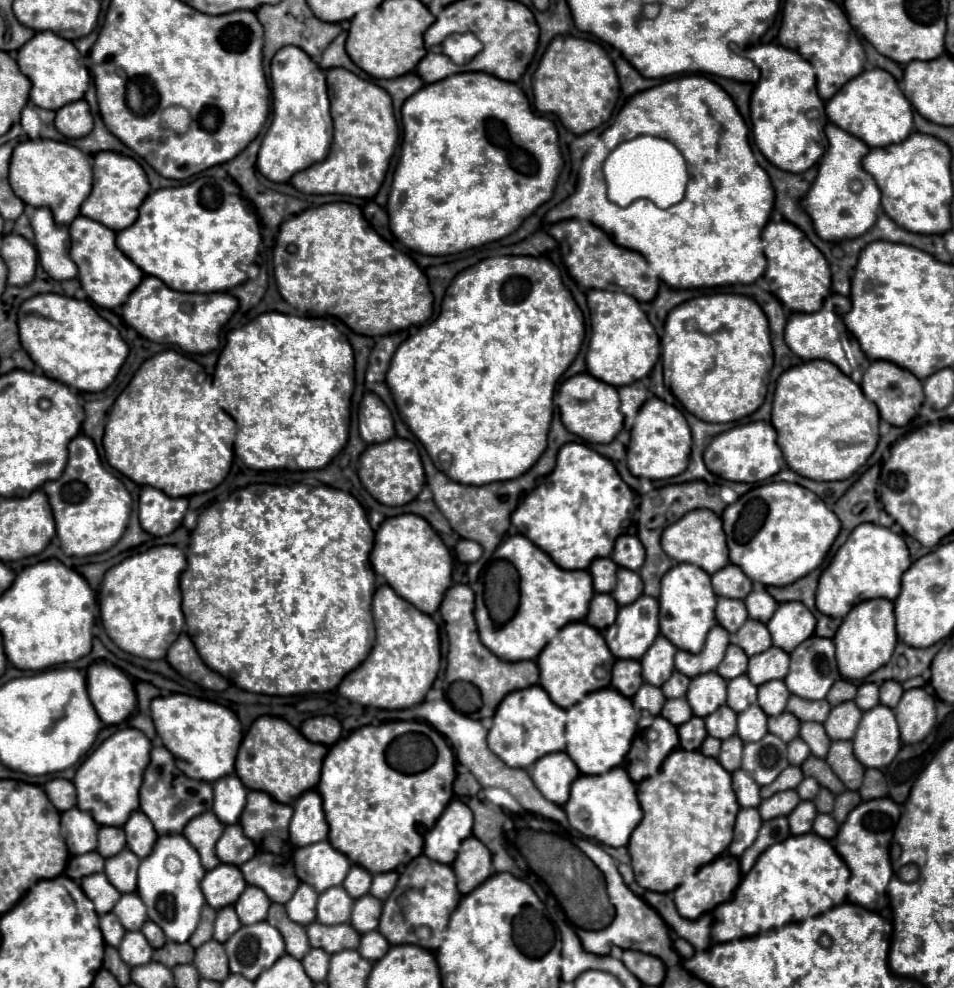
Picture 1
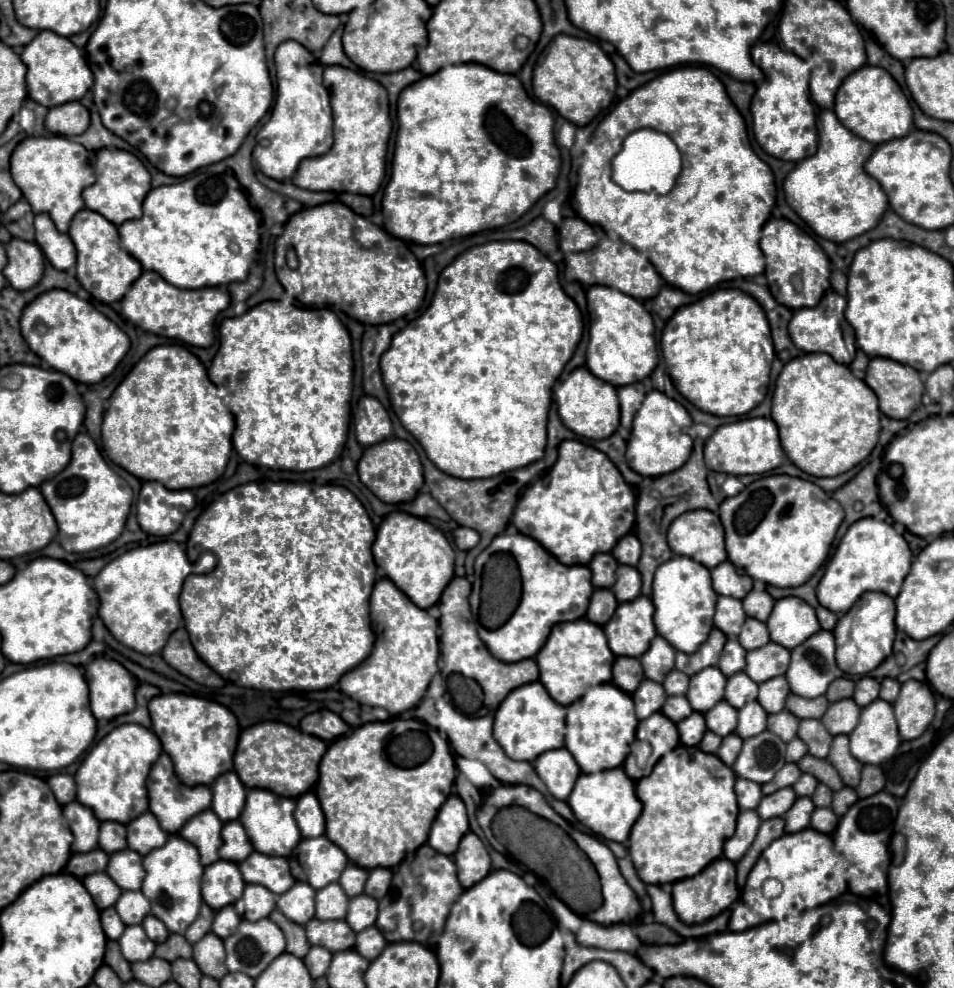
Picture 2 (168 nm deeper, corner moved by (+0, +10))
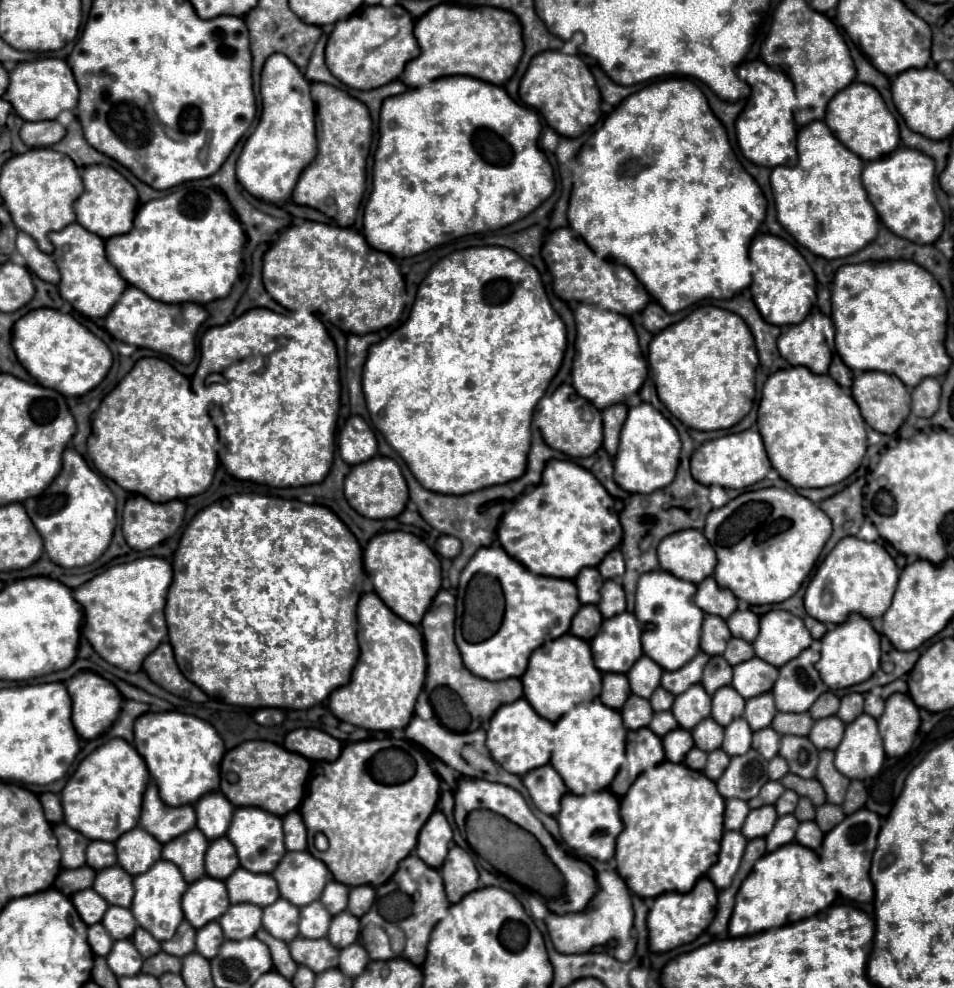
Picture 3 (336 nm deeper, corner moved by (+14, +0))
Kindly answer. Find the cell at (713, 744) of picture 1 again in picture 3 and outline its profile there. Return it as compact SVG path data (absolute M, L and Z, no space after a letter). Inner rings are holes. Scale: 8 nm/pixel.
M693 747L693 751L689 751L689 755L685 757L685 765L693 771L703 771L705 763L707 763L707 753L697 747Z

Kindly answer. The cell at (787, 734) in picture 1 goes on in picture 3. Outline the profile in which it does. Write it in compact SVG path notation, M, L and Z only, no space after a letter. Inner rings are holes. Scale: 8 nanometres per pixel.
M765 727L765 731L755 731L753 733L753 749L759 751L769 761L779 751L779 739L781 737L771 727Z

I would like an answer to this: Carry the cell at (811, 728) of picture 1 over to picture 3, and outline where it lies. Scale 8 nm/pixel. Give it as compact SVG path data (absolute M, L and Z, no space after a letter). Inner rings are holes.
M783 735L779 755L787 761L791 773L795 773L795 775L799 775L803 779L815 777L819 751L813 747L813 743L807 737Z

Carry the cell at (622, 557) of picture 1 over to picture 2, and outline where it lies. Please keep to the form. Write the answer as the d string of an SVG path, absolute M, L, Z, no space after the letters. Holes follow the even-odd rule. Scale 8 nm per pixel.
M627 533L625 537L621 537L615 545L615 549L611 551L611 555L623 563L623 565L637 565L639 557L641 557L641 545L639 539L633 533Z

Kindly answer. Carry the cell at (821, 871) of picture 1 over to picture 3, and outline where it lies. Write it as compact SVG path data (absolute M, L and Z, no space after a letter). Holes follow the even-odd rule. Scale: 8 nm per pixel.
M787 843L785 847L763 855L755 863L755 871L751 871L741 885L729 921L729 937L753 935L807 919L827 909L835 897L837 893L831 887L831 879L819 867L817 853L809 851L809 847L801 847L799 843Z

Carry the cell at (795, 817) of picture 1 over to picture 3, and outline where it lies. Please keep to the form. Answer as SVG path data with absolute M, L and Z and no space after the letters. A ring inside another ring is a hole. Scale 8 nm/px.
M783 815L777 819L773 831L765 837L767 841L767 853L775 851L777 847L785 845L785 843L791 843L795 839L795 831L799 827L799 821L793 817L793 815Z

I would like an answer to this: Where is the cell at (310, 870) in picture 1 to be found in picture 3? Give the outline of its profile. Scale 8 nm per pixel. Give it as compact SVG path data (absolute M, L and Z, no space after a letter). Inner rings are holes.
M289 851L273 871L273 879L277 879L283 899L295 907L305 907L321 897L329 881L329 869L309 851Z

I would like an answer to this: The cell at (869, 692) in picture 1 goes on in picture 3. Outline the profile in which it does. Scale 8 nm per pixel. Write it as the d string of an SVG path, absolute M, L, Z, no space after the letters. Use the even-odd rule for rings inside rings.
M847 693L841 699L841 707L837 711L837 717L843 723L851 723L853 719L857 719L863 713L863 695L861 693Z

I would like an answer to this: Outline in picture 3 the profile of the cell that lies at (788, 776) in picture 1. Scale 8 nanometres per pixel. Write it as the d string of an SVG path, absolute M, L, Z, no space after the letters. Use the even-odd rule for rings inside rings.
M767 781L765 787L761 787L759 795L749 801L749 807L757 809L763 805L775 805L775 801L783 795L783 791L785 791L785 787L779 781Z

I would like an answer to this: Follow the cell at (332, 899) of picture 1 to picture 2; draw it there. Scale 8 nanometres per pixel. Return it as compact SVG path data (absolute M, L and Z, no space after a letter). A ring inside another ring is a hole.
M329 883L317 891L315 917L319 919L345 919L349 897L343 893L339 883Z

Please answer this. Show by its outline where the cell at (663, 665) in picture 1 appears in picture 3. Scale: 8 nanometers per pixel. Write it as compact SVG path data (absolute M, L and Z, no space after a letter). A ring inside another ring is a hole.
M643 655L643 657L633 665L633 671L629 671L627 679L629 679L631 691L633 691L635 695L649 699L649 697L653 695L653 691L659 687L661 675L663 675L663 669L661 669L653 659L649 659L647 655Z

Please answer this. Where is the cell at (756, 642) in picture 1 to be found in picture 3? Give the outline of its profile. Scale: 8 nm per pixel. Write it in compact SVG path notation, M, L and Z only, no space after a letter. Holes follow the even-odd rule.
M731 639L729 641L729 647L725 649L725 655L723 655L725 659L727 659L727 663L729 665L737 665L737 663L743 663L743 661L749 661L749 659L753 659L755 657L755 651L753 651L753 647L749 645L749 643L745 643L743 639Z

